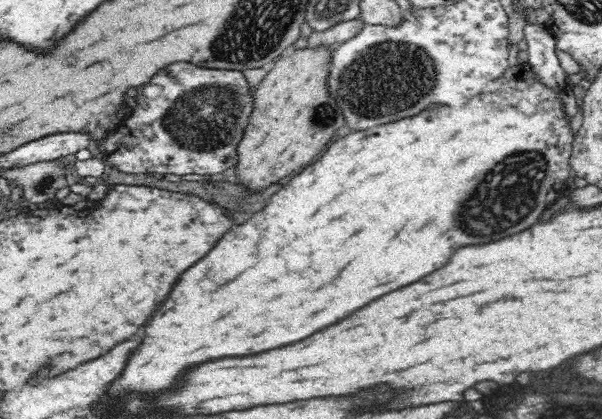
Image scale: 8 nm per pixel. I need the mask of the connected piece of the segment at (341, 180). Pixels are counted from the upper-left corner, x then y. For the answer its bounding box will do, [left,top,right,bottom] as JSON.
[110,63,575,396]

